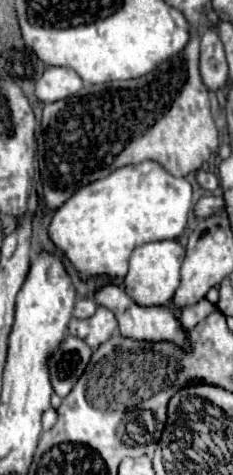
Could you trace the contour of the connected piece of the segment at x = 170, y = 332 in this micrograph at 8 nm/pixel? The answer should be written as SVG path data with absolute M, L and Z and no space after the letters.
M107 285L107 287L99 289L99 291L95 293L95 301L115 313L123 337L141 339L141 341L153 341L153 343L157 343L157 341L171 341L171 343L177 343L179 347L185 347L185 351L189 351L187 333L185 333L185 329L179 325L179 319L173 315L173 311L163 309L163 307L139 307L139 305L135 305L135 303L127 297L125 291L123 291L121 287L117 287L117 285Z

